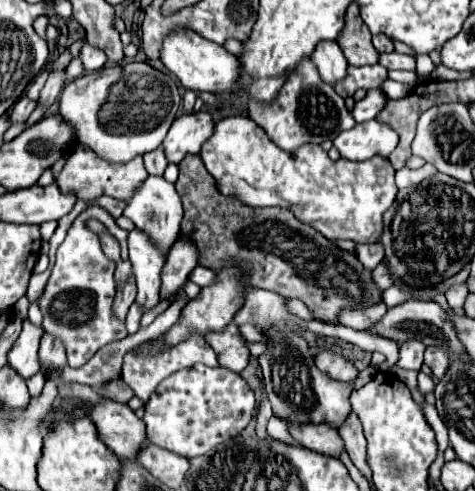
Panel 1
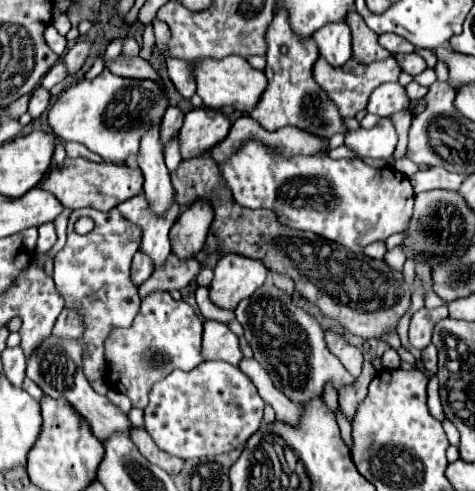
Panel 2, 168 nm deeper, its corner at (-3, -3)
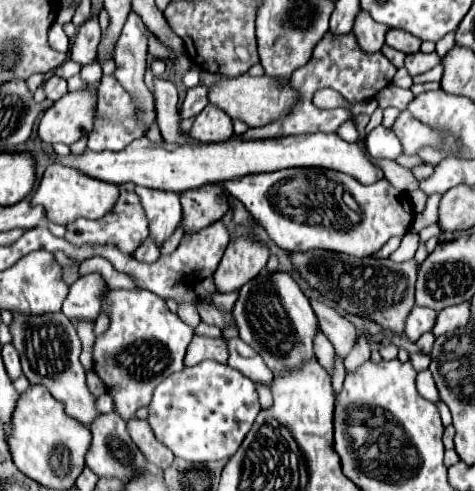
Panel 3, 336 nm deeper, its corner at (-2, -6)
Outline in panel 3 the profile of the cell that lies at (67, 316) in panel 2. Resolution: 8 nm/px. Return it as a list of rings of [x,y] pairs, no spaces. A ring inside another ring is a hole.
[[[100,273],[80,277],[72,287],[62,305],[62,313],[72,323],[94,321],[100,313],[100,295],[104,291],[104,279]]]

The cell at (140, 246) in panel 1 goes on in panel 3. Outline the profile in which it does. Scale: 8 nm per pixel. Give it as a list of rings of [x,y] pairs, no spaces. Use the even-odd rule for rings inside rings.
[[[136,187],[136,195],[140,197],[142,209],[150,223],[150,237],[158,247],[162,247],[182,219],[180,193]]]

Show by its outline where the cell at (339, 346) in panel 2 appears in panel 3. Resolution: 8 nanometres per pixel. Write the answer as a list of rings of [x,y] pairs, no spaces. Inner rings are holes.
[[[312,301],[312,309],[318,317],[320,331],[334,345],[336,355],[340,359],[346,359],[348,353],[352,351],[352,347],[356,345],[356,339],[358,339],[358,333],[354,329],[354,325],[348,319],[344,319],[336,309],[332,309],[332,307],[328,307],[320,301]]]

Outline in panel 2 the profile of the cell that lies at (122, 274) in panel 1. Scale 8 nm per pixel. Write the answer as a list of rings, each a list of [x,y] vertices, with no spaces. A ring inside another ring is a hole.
[[[137,252],[133,258],[133,266],[131,266],[131,280],[135,286],[139,286],[141,282],[145,282],[153,272],[153,260],[149,256],[145,256],[145,252]]]

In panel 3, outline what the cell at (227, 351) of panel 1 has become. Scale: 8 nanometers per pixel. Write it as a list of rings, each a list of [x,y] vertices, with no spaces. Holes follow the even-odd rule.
[[[196,335],[186,351],[186,365],[196,365],[204,359],[214,359],[218,363],[226,363],[228,361],[228,343],[222,337],[202,337]]]

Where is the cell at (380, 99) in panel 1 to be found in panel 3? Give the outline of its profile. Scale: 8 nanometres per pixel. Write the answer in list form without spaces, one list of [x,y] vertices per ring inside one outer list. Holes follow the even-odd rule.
[[[388,85],[384,87],[378,95],[376,95],[376,101],[378,101],[378,107],[380,109],[386,109],[386,107],[396,107],[396,109],[406,109],[406,105],[414,99],[412,91],[410,89],[400,89],[396,85]]]

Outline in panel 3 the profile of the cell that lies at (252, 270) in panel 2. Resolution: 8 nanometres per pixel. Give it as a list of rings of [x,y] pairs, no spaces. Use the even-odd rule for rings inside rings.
[[[238,237],[234,239],[216,273],[214,273],[214,283],[218,293],[230,293],[230,291],[240,291],[244,283],[254,279],[266,265],[268,261],[268,249],[254,241],[254,237]]]

